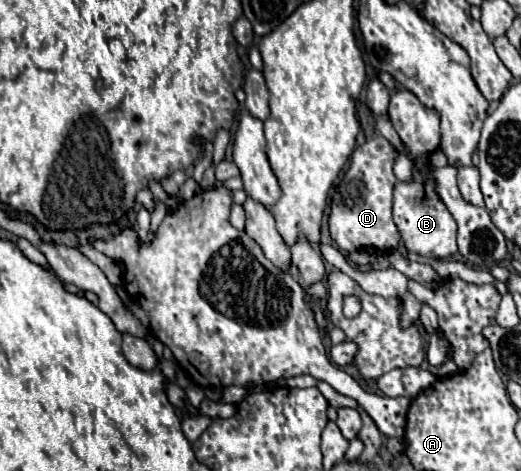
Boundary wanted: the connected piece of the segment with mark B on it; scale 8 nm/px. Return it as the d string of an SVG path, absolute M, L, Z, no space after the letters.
M414 167L414 175L416 175L414 183L398 181L398 185L396 185L396 191L394 191L394 223L396 223L396 227L402 235L408 251L416 251L416 253L426 255L426 257L448 259L452 253L458 251L456 221L452 219L452 215L448 213L444 203L440 203L440 199L436 199L436 191L434 191L432 183L428 183L428 179L424 179L420 175L418 167Z

